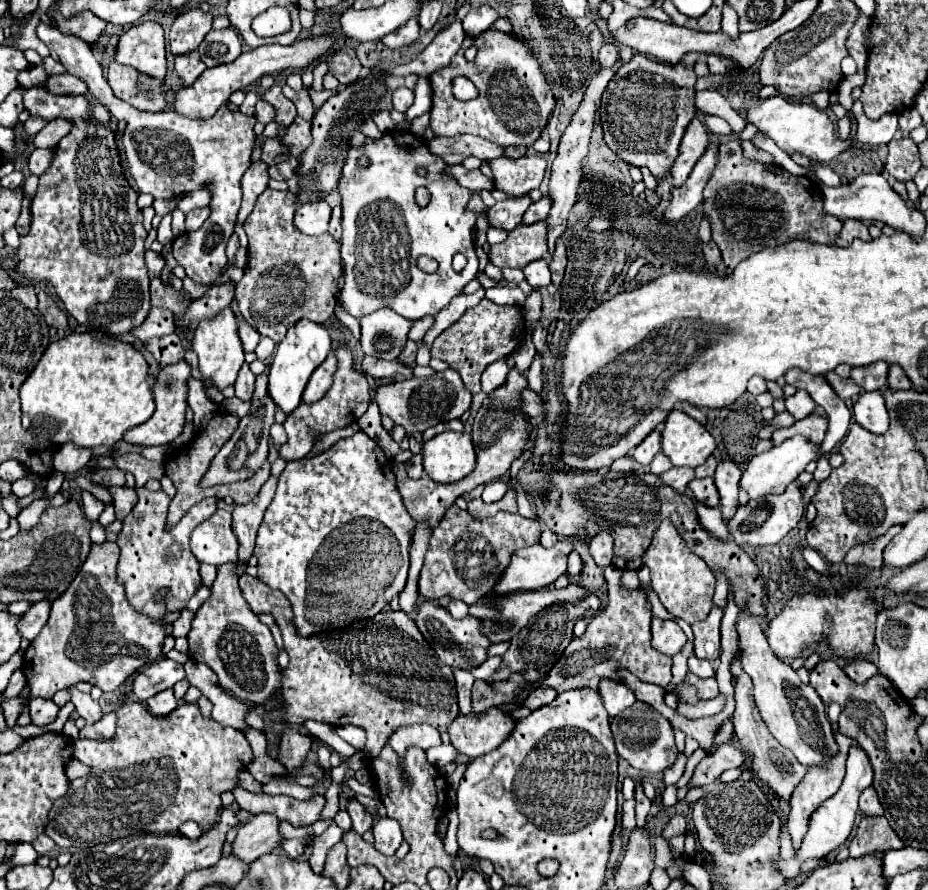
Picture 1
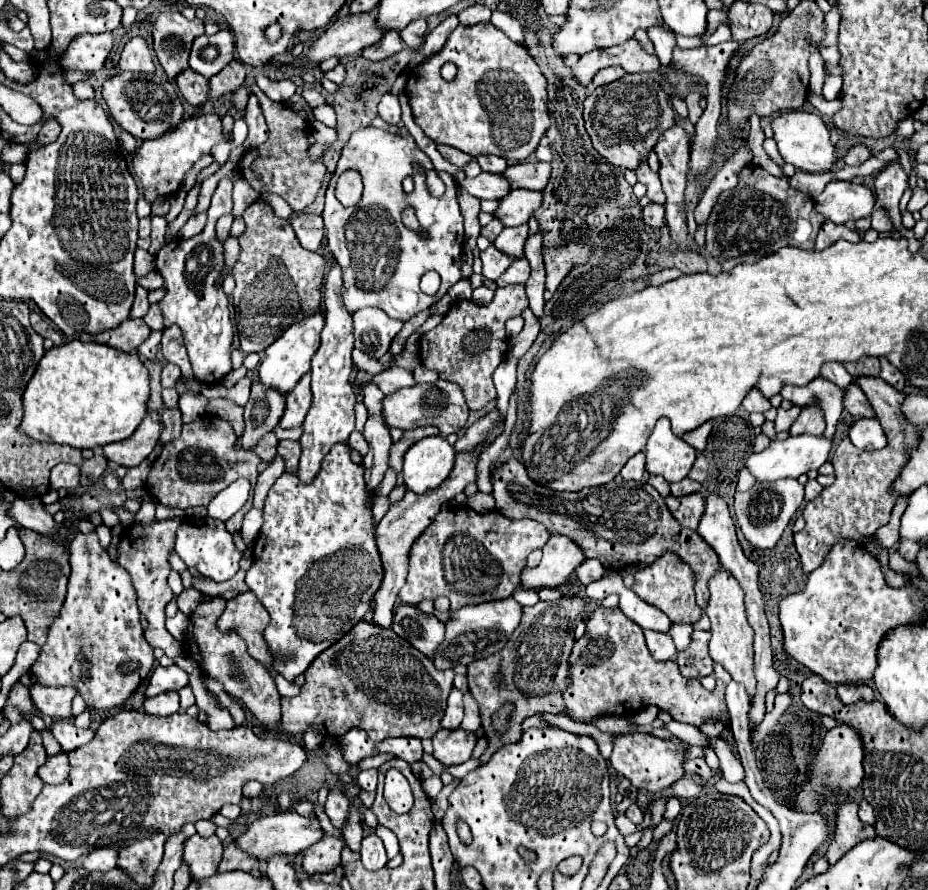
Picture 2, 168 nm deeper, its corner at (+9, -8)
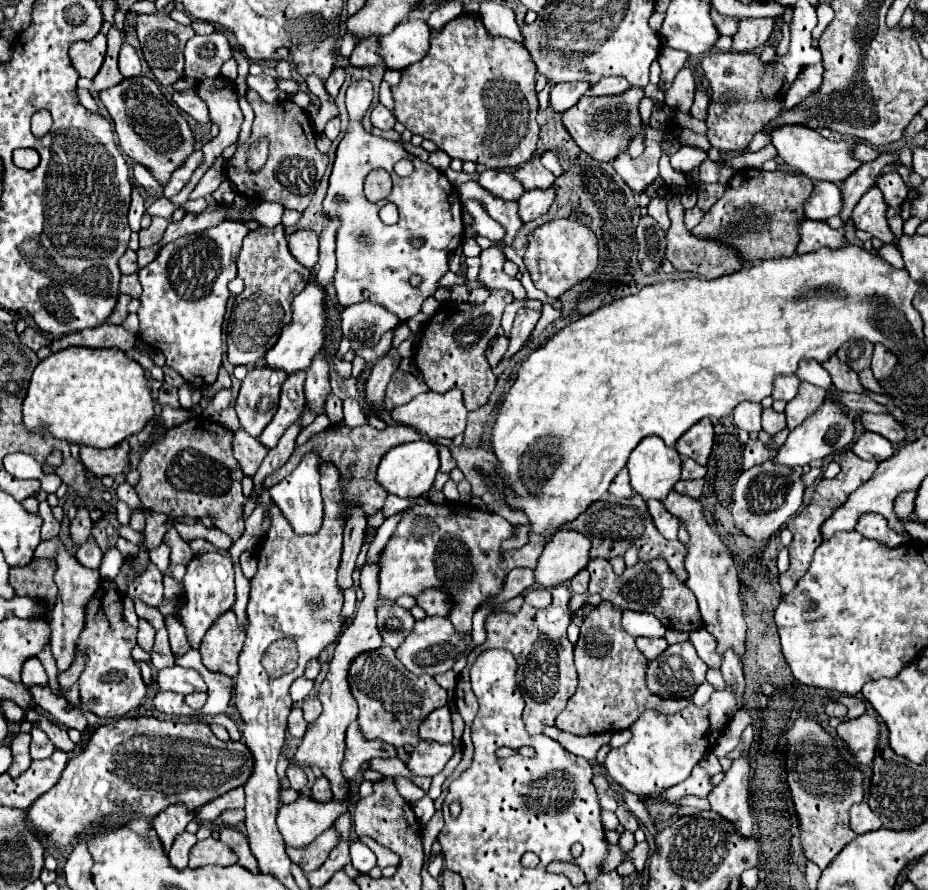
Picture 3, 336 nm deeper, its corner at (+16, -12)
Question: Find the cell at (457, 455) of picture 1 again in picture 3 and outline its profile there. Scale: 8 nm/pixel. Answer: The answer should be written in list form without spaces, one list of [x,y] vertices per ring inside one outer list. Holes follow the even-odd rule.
[[[420,439],[406,445],[398,445],[390,453],[386,453],[386,457],[378,465],[378,481],[388,493],[394,493],[404,499],[416,499],[430,491],[438,469],[440,469],[438,447],[428,439]]]

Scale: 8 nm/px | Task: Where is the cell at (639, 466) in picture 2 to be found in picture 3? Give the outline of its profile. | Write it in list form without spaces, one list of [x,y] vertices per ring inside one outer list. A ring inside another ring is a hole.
[[[626,467],[610,483],[610,493],[616,495],[616,497],[628,497],[628,495],[632,495],[632,487],[630,487],[630,479],[628,479],[628,469]]]

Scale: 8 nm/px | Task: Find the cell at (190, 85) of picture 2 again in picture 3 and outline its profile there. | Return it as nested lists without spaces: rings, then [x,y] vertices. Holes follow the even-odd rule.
[[[188,89],[188,91],[174,91],[172,95],[174,103],[186,111],[194,121],[198,123],[208,123],[210,117],[208,117],[208,107],[204,103],[204,99],[200,99],[198,95],[198,89]]]

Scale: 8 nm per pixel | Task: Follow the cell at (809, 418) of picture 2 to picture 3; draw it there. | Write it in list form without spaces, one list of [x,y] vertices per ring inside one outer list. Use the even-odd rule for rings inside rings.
[[[802,383],[800,385],[800,393],[796,395],[796,399],[792,399],[788,405],[786,405],[786,419],[788,419],[788,429],[794,431],[798,425],[802,425],[810,415],[814,415],[820,405],[824,403],[824,397],[828,395],[826,389],[822,387],[816,387],[816,385],[808,385],[808,383]]]

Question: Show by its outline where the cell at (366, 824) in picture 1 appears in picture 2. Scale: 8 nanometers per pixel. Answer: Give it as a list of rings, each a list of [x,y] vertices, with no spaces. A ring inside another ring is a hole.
[[[333,787],[333,789],[329,791],[327,801],[325,801],[325,813],[327,813],[327,817],[331,819],[333,827],[341,829],[341,827],[345,825],[347,811],[349,811],[349,799],[347,799],[337,787]]]

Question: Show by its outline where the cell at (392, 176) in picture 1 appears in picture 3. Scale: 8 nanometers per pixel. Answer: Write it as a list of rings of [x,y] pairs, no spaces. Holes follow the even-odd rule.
[[[356,81],[346,91],[346,107],[350,113],[350,127],[342,137],[336,149],[336,161],[330,175],[330,187],[324,199],[324,217],[336,219],[340,223],[336,231],[336,259],[338,269],[334,275],[336,299],[340,307],[350,307],[354,303],[372,301],[386,307],[398,319],[406,321],[420,313],[422,303],[434,295],[438,289],[438,281],[448,273],[448,257],[464,239],[464,223],[462,223],[462,207],[460,197],[454,187],[446,189],[444,173],[436,173],[436,169],[418,159],[414,161],[414,173],[410,177],[398,177],[394,173],[394,163],[400,159],[408,159],[408,151],[400,141],[388,141],[382,137],[374,137],[366,133],[360,119],[372,103],[372,83]],[[374,169],[384,169],[392,175],[394,189],[392,193],[378,203],[370,203],[364,197],[362,185],[366,173]],[[336,195],[344,197],[344,203],[336,203]],[[384,203],[396,203],[400,209],[400,219],[396,225],[384,225],[378,217],[378,211]],[[410,237],[424,237],[424,247],[414,249],[410,245]],[[410,275],[422,275],[422,285],[412,287]]]

